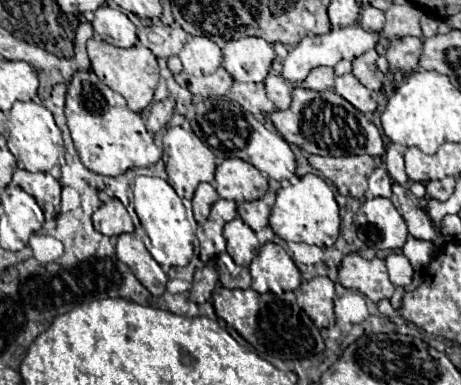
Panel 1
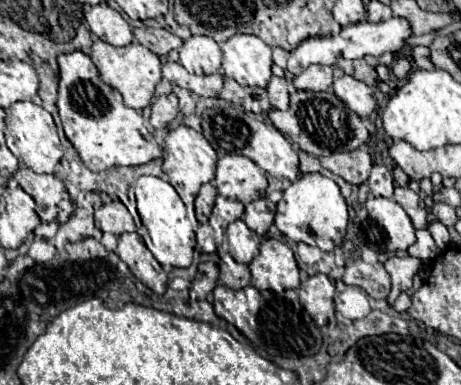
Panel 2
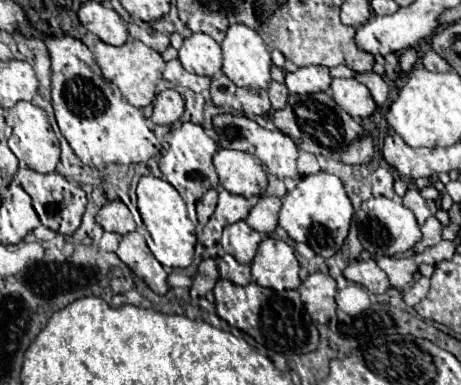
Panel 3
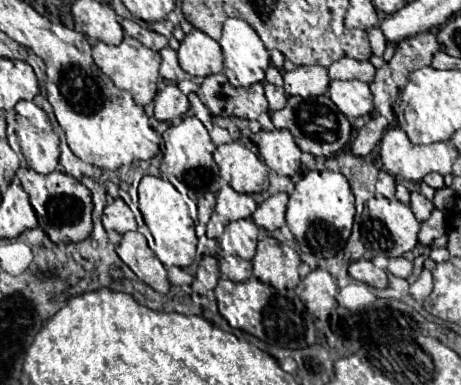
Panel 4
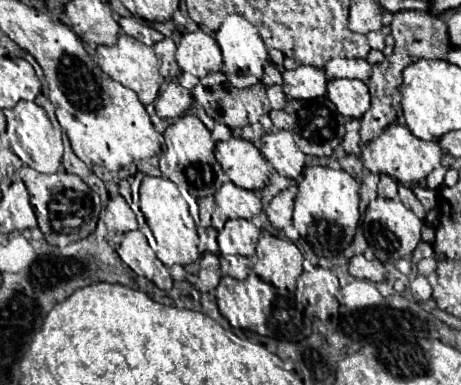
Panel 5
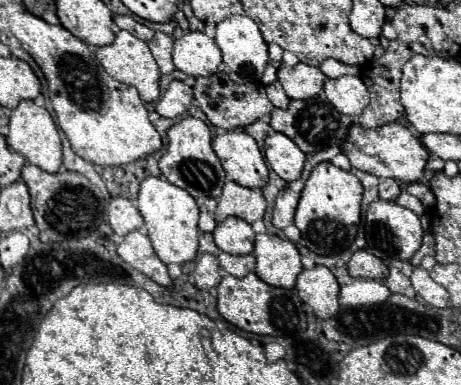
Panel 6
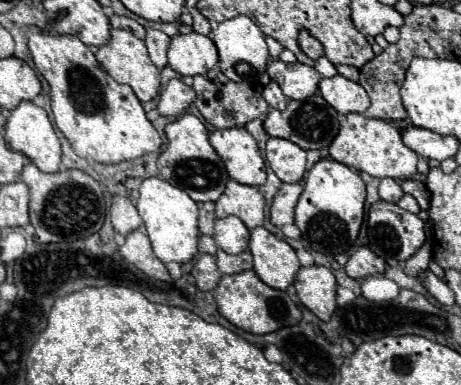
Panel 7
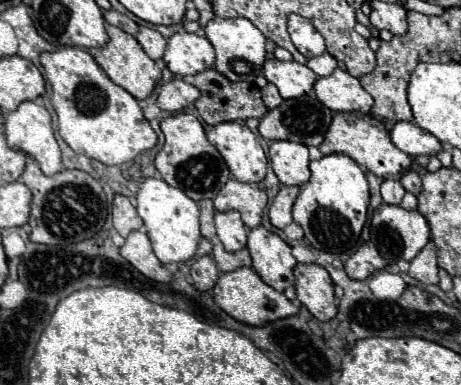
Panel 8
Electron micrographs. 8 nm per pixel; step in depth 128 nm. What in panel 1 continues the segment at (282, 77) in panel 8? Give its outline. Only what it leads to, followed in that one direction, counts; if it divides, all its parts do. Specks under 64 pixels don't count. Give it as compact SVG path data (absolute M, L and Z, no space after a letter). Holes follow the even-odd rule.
M320 66L320 68L314 68L308 78L302 82L304 88L310 88L310 90L316 90L316 92L324 92L324 90L330 90L334 84L334 70L328 68L328 66Z

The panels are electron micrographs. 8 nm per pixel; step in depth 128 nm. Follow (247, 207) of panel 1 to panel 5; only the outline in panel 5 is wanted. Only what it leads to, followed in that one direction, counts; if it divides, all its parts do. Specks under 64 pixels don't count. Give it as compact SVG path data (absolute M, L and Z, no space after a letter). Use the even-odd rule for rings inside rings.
M286 188L284 192L280 192L278 196L274 196L268 206L264 208L266 216L268 216L268 222L282 230L286 226L290 226L290 220L292 220L292 208L294 208L294 190L292 188Z

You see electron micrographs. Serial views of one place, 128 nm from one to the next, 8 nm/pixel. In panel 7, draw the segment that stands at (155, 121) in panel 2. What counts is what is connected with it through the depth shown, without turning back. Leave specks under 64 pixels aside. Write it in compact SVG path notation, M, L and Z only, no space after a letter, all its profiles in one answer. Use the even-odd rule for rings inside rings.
M174 78L160 92L158 112L162 116L178 116L178 114L182 114L194 102L194 98L196 98L196 92L190 86L186 86L182 80Z

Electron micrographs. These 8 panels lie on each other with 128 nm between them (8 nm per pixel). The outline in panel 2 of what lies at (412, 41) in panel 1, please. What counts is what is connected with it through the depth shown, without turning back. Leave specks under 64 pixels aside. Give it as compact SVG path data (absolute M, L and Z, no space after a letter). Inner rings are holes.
M414 46L412 52L410 52L410 58L418 68L424 68L424 70L432 70L434 68L432 62L430 62L430 50L424 48L424 46Z

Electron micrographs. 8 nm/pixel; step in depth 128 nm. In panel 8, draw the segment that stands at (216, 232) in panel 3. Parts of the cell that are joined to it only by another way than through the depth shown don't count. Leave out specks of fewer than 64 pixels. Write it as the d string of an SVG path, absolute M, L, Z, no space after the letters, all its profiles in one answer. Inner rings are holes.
M230 178L228 184L224 184L224 188L214 198L214 208L218 212L240 212L248 228L256 228L262 224L262 212L266 204L268 198L258 186L238 182L236 178Z

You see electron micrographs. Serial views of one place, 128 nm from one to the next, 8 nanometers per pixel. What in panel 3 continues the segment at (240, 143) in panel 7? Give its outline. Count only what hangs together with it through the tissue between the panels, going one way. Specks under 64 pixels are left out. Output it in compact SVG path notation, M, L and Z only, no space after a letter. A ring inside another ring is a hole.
M218 150L214 156L214 168L218 172L220 184L236 196L252 198L252 196L262 196L268 180L262 164L238 150Z

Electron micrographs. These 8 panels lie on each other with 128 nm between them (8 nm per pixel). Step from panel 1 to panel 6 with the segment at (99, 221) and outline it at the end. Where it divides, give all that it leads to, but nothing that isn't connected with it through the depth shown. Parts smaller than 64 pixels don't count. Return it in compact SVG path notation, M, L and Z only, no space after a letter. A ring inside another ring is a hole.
M114 196L108 204L108 220L116 234L126 236L132 230L138 230L142 226L142 216L136 210L136 206L122 196Z

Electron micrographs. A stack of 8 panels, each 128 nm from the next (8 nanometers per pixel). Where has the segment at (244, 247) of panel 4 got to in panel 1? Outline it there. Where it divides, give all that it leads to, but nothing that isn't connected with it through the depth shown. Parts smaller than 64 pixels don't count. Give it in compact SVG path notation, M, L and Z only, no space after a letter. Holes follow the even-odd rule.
M234 218L224 226L224 238L228 242L228 254L240 266L248 266L260 250L254 230L242 218Z

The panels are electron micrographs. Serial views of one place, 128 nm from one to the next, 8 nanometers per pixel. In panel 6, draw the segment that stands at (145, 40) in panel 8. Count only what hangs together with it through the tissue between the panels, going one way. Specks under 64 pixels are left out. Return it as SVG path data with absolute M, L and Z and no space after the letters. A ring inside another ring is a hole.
M156 32L156 36L148 42L148 48L154 56L154 60L158 62L158 68L162 74L174 72L174 64L172 64L172 44L174 38L164 34L164 32Z

